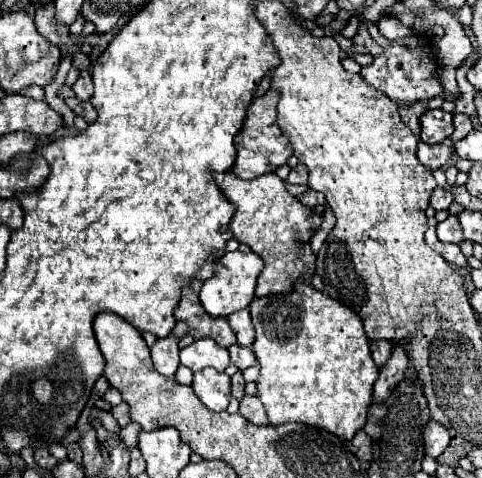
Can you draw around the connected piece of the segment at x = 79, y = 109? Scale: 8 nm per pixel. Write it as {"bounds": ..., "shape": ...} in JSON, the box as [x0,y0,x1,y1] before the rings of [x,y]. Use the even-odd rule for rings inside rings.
{"bounds":[66,97,98,123],"shape":[[[72,97],[72,99],[66,99],[66,105],[68,105],[76,115],[84,117],[86,123],[94,123],[96,117],[98,117],[98,115],[96,115],[96,109],[94,109],[94,105],[92,105],[90,101],[80,101],[80,99]]]}

